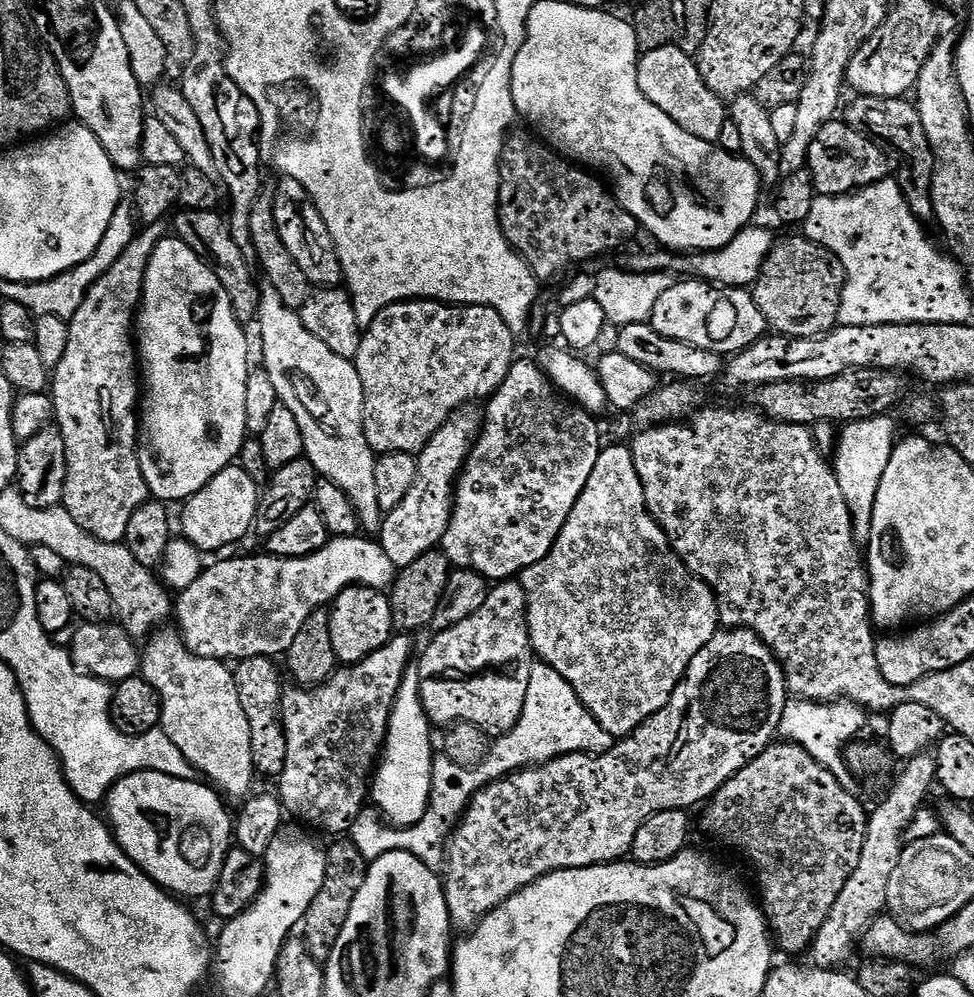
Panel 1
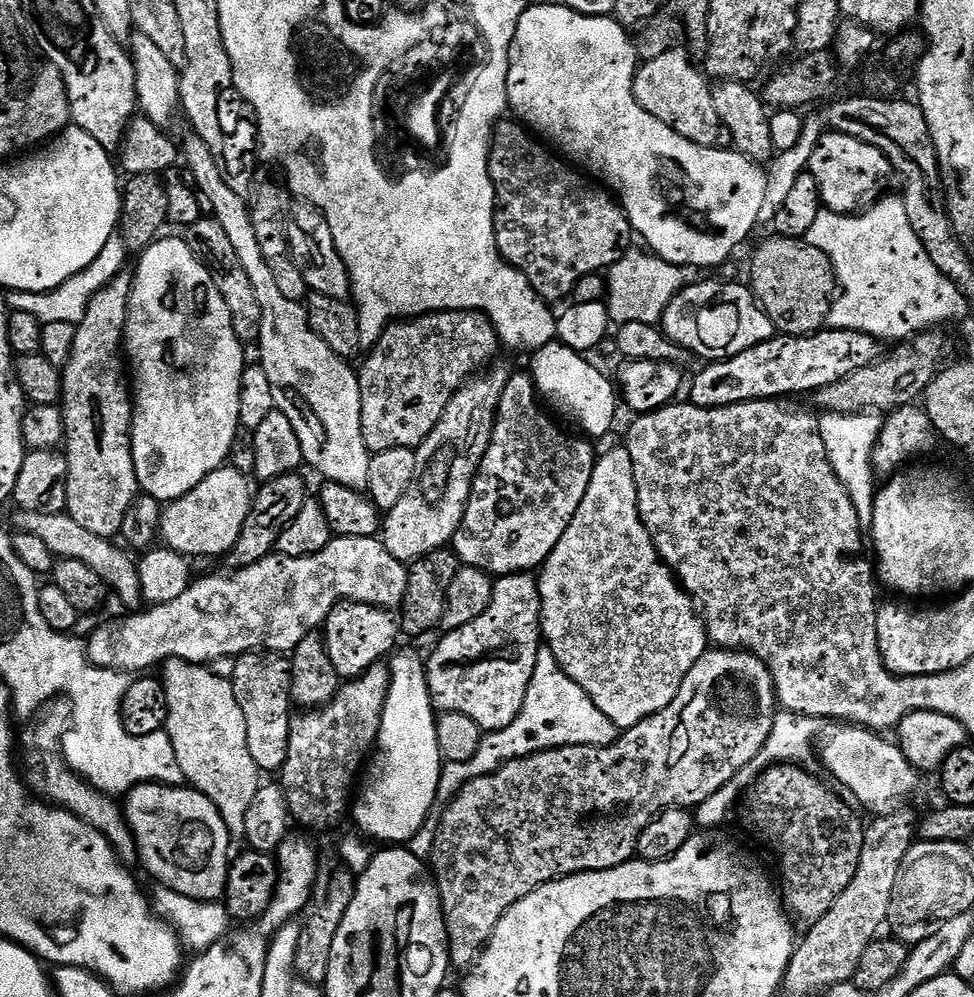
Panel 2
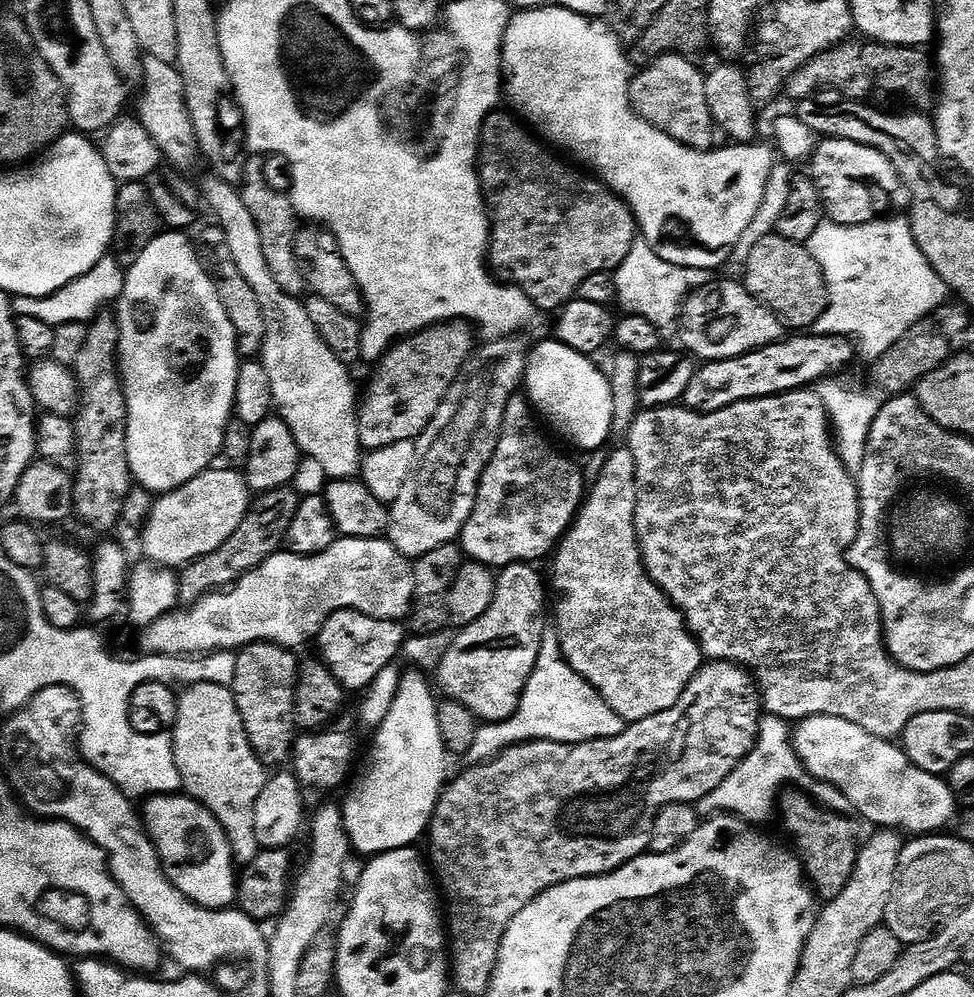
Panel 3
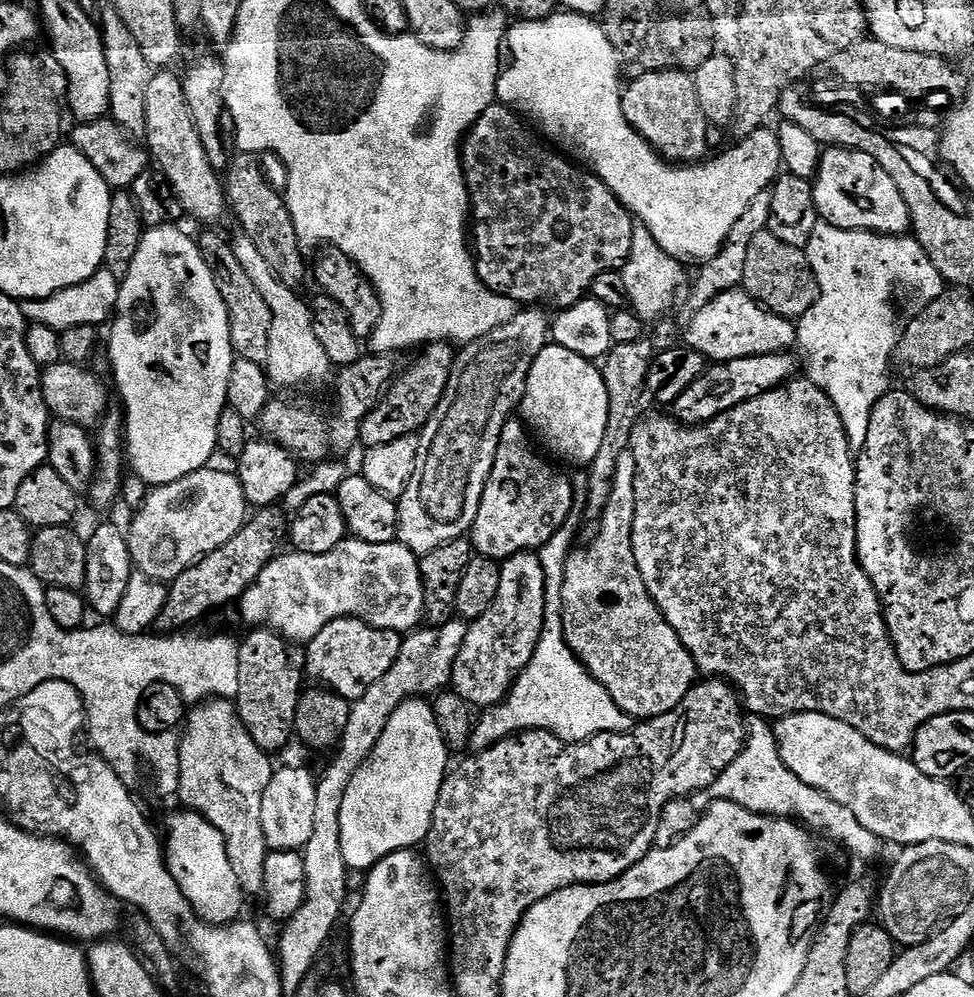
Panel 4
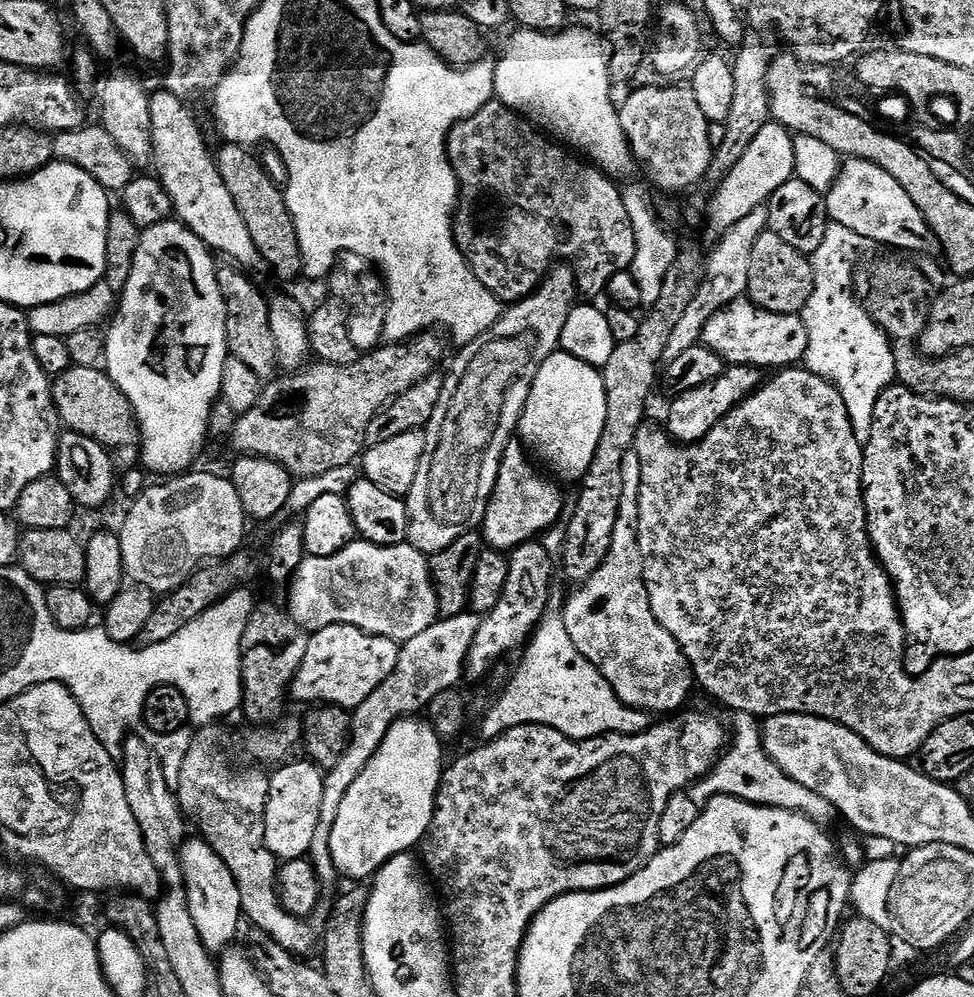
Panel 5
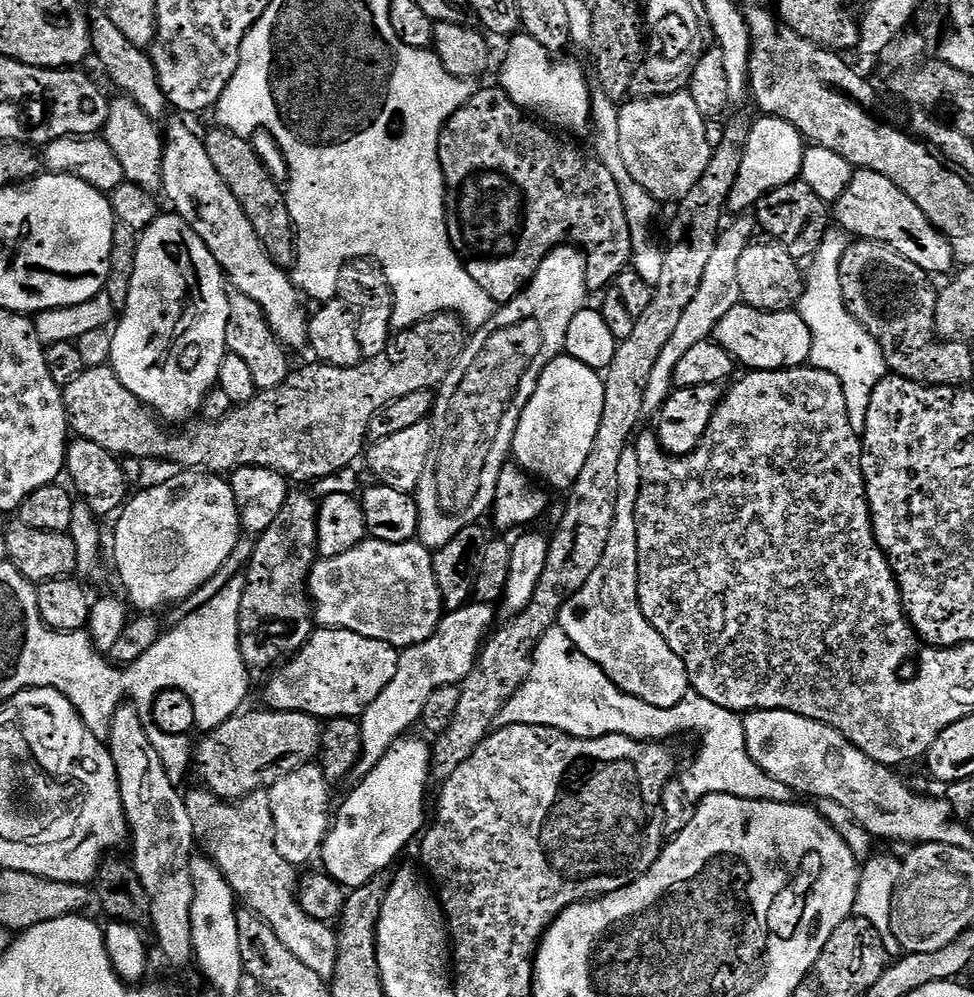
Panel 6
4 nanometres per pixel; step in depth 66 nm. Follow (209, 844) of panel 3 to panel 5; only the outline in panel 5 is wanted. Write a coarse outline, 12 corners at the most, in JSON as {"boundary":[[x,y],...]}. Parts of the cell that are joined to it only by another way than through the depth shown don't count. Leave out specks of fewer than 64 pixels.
{"boundary":[[202,838],[180,848],[190,914],[213,954],[242,924],[234,874]]}

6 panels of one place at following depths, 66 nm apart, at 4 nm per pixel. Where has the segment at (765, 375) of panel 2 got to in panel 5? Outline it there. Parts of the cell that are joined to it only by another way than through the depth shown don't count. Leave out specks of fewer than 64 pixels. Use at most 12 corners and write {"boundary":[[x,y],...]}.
{"boundary":[[725,367],[675,395],[666,431],[697,444],[762,383],[759,367]]}

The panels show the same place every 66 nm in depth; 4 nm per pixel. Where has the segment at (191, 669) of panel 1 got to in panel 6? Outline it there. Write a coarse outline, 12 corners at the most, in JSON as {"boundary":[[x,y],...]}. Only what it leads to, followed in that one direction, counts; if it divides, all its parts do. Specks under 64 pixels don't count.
{"boundary":[[267,791],[184,796],[243,907],[331,981],[338,942],[302,910]]}

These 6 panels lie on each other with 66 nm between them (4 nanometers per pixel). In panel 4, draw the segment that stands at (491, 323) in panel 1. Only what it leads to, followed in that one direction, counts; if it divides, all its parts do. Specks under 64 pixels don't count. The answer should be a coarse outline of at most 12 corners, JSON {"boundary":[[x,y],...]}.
{"boundary":[[433,342],[362,422],[365,449],[419,433],[452,373]]}

